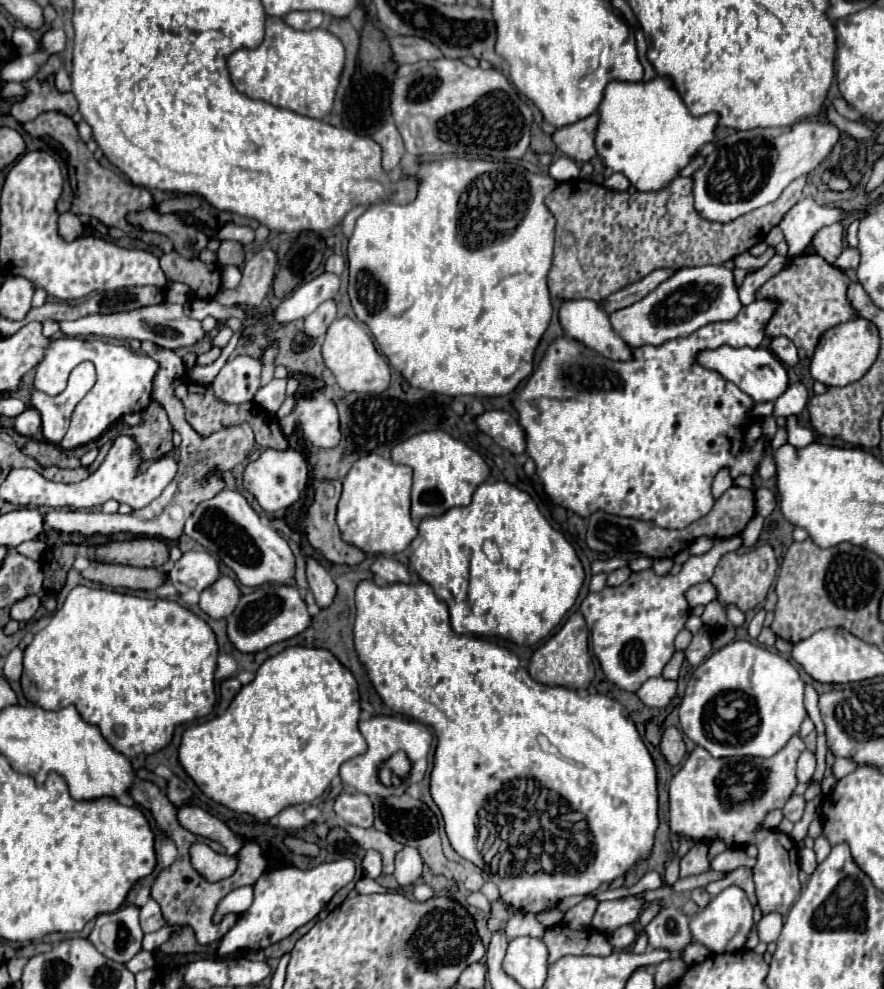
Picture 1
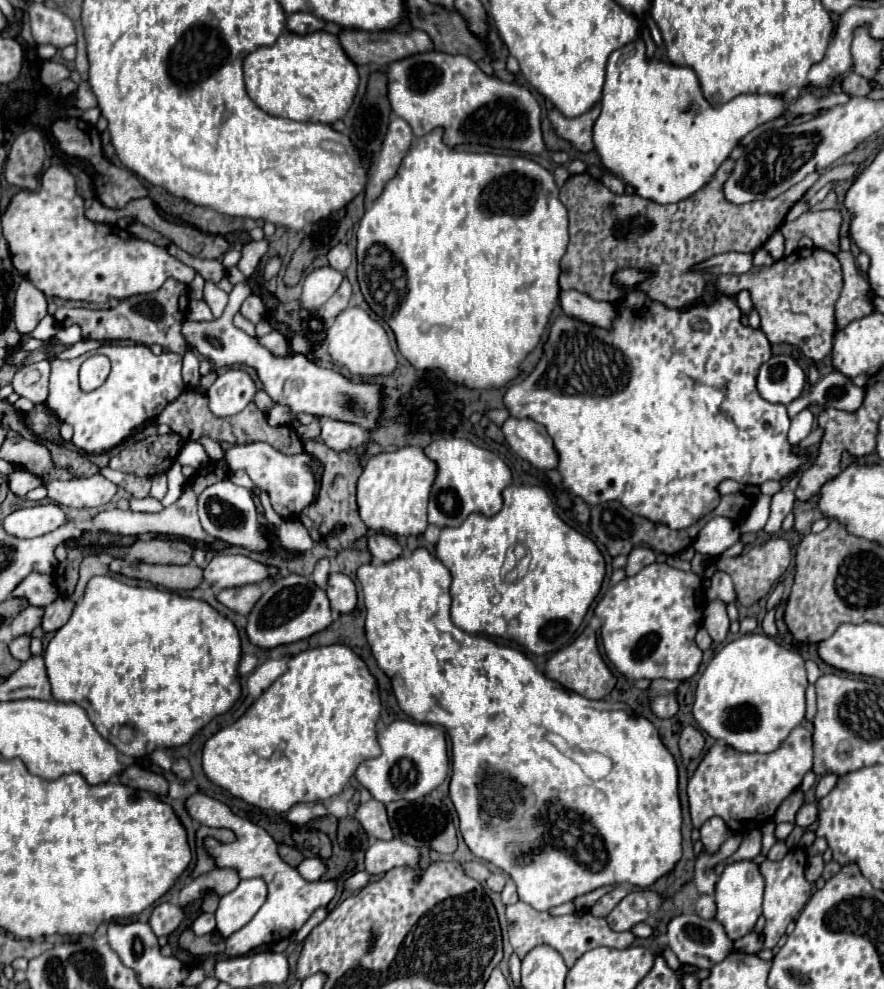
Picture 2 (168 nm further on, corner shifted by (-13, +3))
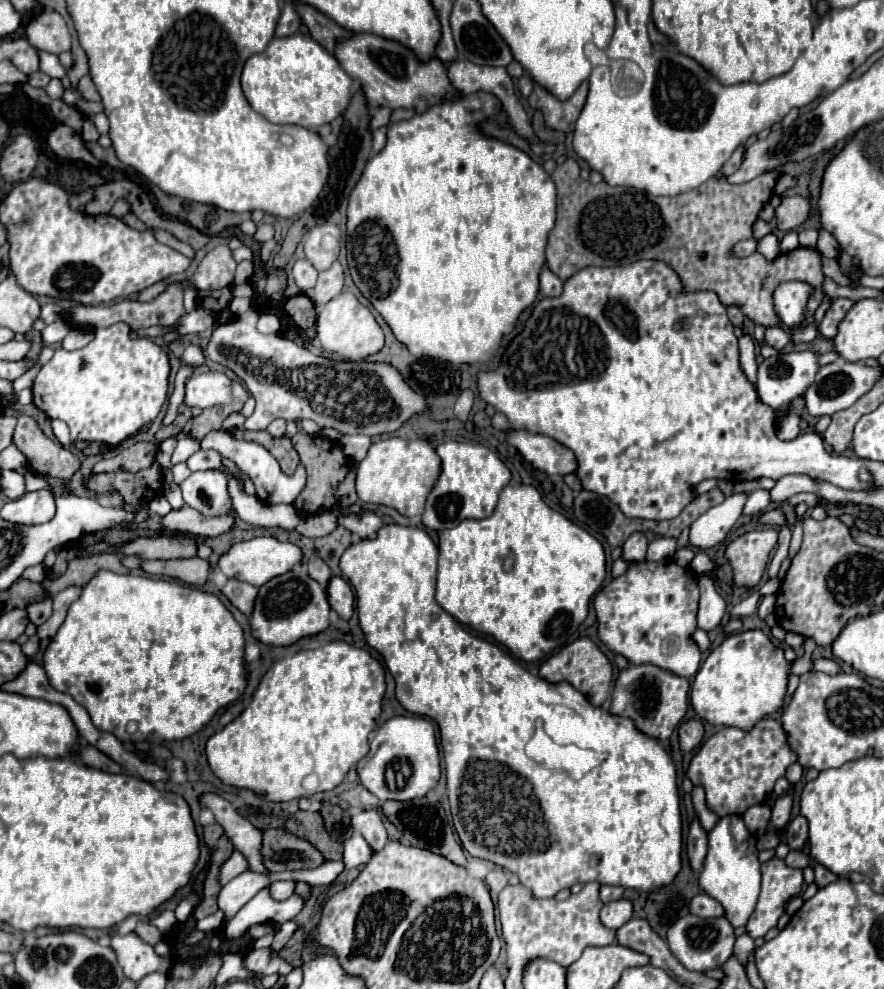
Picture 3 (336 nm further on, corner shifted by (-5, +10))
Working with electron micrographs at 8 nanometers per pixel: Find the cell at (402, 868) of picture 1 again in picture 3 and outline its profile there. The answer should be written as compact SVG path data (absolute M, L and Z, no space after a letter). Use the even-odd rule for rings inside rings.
M353 834L347 842L345 842L345 852L343 852L343 862L345 868L357 868L361 864L367 864L373 858L371 846L367 844L367 840L363 840L363 836Z

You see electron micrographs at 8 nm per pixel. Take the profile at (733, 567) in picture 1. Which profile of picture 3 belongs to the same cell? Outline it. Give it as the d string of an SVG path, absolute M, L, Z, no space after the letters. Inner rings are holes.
M757 530L739 536L727 548L727 560L733 568L733 584L755 588L765 572L769 552L777 546L777 530Z

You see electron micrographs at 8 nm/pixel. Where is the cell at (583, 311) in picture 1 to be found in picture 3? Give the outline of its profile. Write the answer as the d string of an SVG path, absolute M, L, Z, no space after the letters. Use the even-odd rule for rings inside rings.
M549 268L541 270L539 284L541 284L541 294L547 298L555 298L555 296L563 294L563 282Z

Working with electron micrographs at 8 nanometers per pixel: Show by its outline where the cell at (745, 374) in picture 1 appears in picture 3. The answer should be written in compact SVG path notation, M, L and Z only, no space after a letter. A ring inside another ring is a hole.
M785 352L765 358L757 370L757 394L771 408L793 402L811 386L819 366L813 352Z

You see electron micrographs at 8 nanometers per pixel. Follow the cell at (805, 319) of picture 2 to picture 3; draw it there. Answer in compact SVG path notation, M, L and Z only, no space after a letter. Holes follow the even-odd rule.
M569 158L551 174L557 186L557 224L549 234L547 268L561 280L569 280L585 266L631 264L643 258L663 260L681 278L683 292L713 290L725 306L739 306L755 324L763 328L781 326L787 334L793 334L795 328L787 328L775 312L775 288L789 280L805 282L813 288L805 308L805 322L799 328L809 326L825 298L821 254L799 246L787 254L779 254L775 260L767 260L757 252L749 260L759 262L731 258L731 246L737 240L753 236L757 214L771 200L779 176L779 172L769 172L747 184L729 184L725 174L719 172L691 192L673 198L655 198L629 188L613 188L607 182L591 184L589 180L581 180L579 164Z

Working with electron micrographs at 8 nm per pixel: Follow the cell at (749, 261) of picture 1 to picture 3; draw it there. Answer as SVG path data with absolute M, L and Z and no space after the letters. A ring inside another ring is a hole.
M787 196L775 210L777 228L781 232L791 232L809 218L809 200L803 196Z

